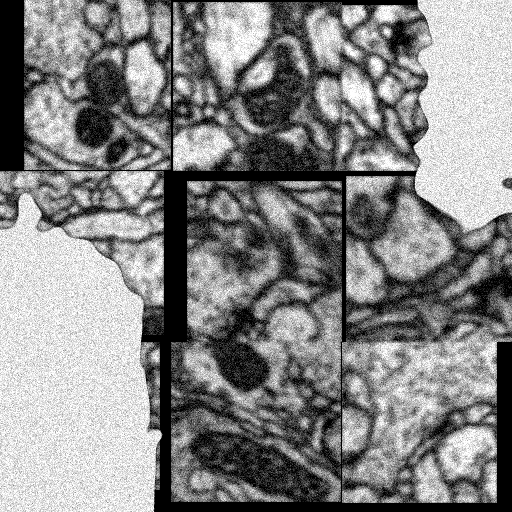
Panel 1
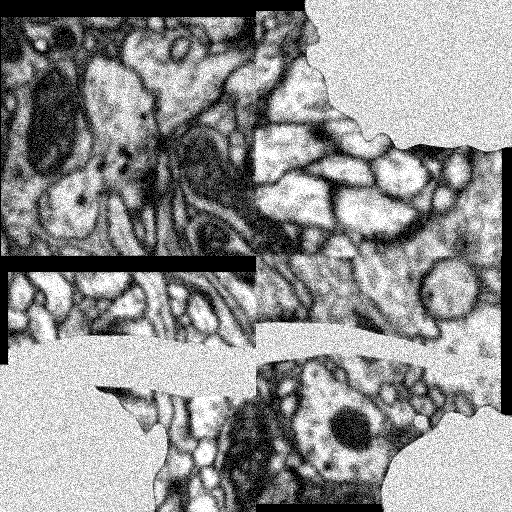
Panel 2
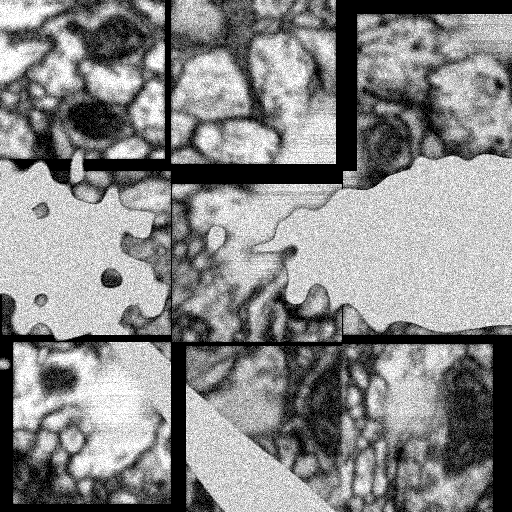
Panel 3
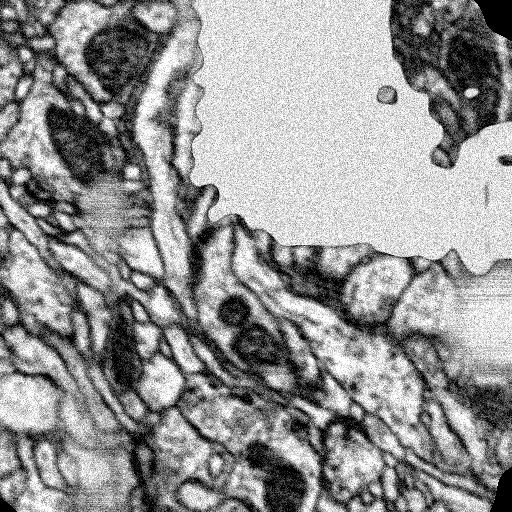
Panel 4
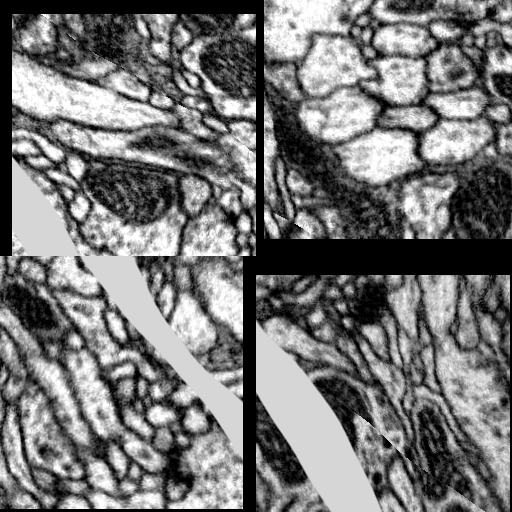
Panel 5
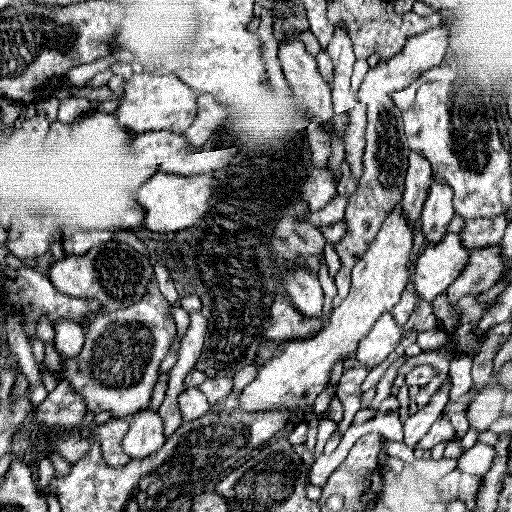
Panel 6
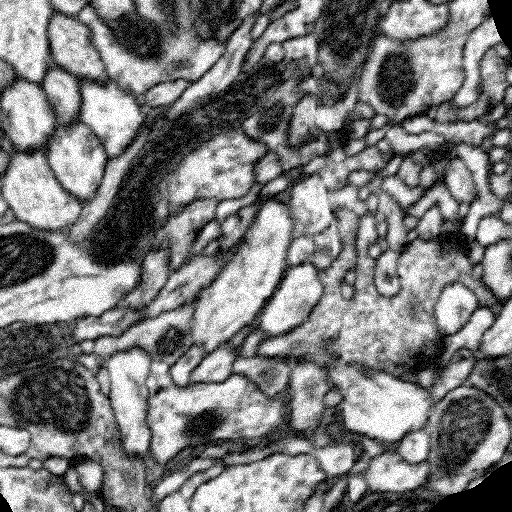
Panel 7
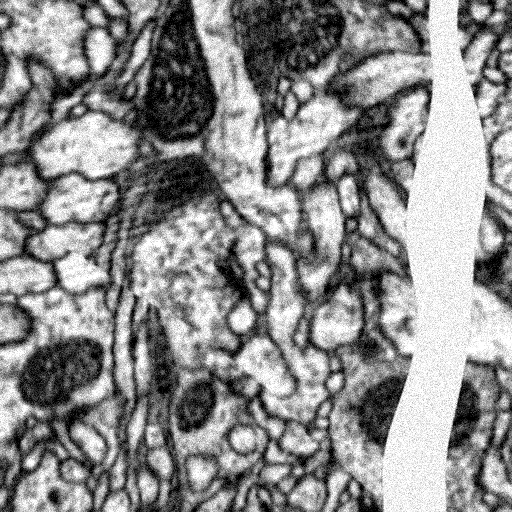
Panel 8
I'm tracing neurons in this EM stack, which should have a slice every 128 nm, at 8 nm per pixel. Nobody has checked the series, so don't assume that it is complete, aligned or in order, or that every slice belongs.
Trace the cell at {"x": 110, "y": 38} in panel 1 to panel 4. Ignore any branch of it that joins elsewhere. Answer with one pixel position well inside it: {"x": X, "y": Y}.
{"x": 282, "y": 252}

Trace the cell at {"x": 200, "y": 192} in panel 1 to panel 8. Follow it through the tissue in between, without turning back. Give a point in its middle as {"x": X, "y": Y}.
{"x": 347, "y": 188}

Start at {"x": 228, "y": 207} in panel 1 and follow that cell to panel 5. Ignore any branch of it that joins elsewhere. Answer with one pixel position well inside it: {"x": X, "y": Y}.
{"x": 86, "y": 313}

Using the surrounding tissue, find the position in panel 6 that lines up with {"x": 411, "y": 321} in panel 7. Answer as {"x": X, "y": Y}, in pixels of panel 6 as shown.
{"x": 472, "y": 368}

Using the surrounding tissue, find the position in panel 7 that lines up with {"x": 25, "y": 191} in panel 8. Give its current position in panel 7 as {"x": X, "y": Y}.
{"x": 22, "y": 93}

